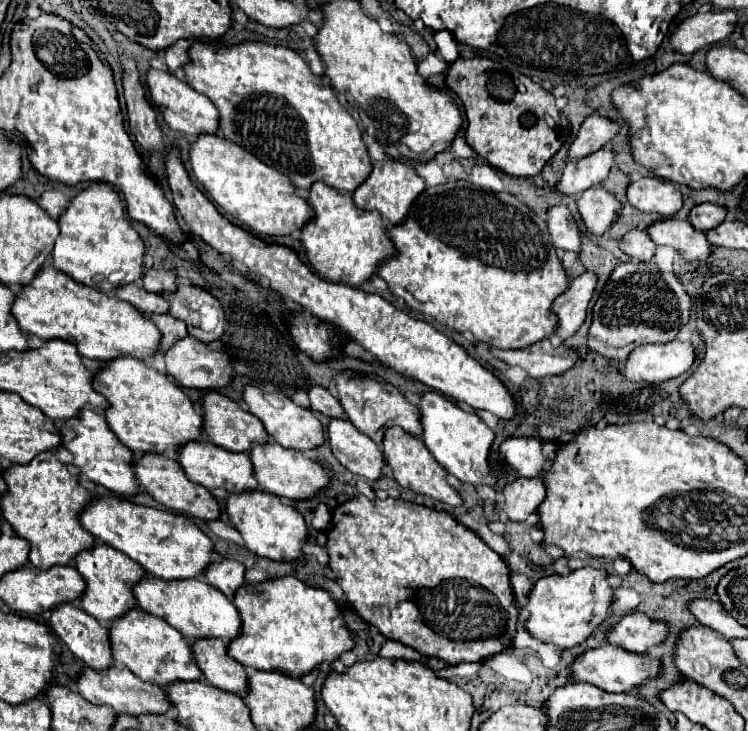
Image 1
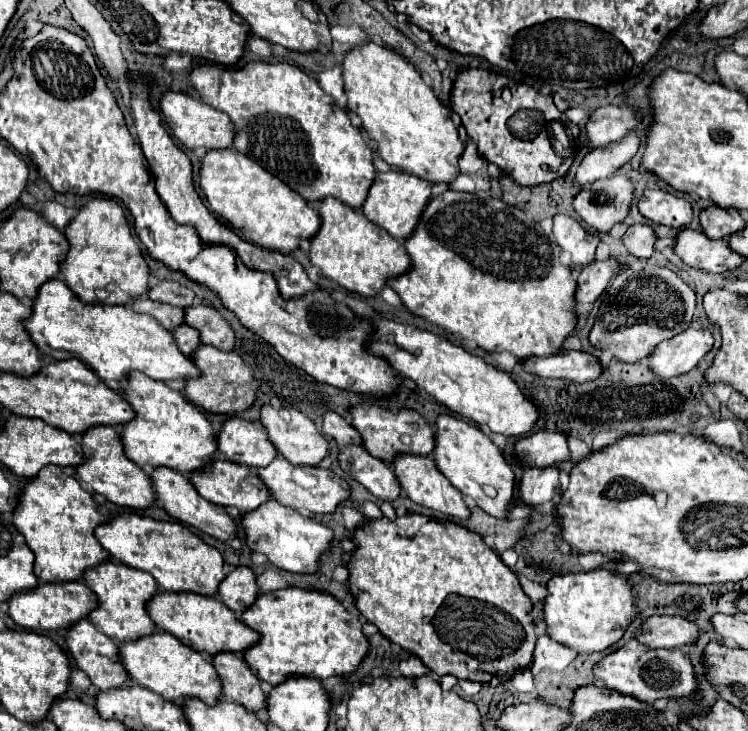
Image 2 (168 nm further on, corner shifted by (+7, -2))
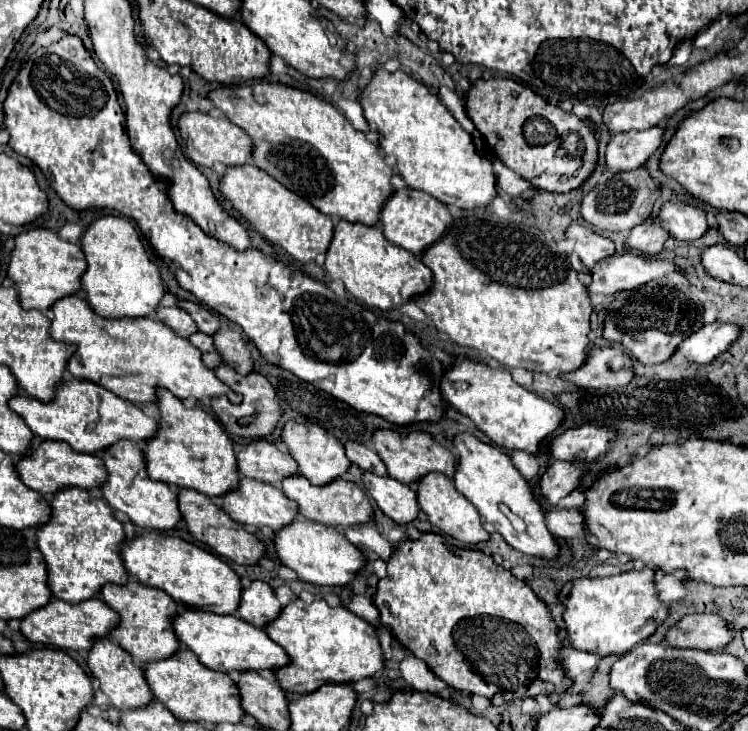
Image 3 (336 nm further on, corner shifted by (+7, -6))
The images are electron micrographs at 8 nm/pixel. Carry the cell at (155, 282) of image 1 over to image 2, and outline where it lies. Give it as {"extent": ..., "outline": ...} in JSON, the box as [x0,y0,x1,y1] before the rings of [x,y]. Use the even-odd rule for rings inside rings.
{"extent":[146,280,194,308],"outline":[[[162,280],[160,284],[148,288],[146,296],[150,300],[158,300],[158,302],[166,302],[166,304],[172,304],[172,306],[180,306],[180,308],[186,308],[192,304],[192,296],[194,292],[178,282],[170,282],[170,280]]]}

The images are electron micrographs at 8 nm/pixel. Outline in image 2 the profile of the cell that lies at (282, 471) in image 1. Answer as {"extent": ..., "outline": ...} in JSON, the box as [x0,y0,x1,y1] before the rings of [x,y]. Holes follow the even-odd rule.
{"extent":[258,456,350,514],"outline":[[[276,456],[276,460],[272,460],[272,464],[258,468],[258,476],[260,480],[264,480],[264,484],[268,484],[268,490],[272,492],[272,498],[278,500],[282,506],[290,506],[290,508],[304,508],[312,514],[330,514],[336,510],[336,506],[346,500],[350,496],[348,492],[348,484],[336,476],[332,470],[326,468],[312,468],[312,476],[310,476],[310,466],[304,466],[304,477],[294,478],[294,470],[296,466],[290,464],[288,460],[284,460],[284,456]]]}

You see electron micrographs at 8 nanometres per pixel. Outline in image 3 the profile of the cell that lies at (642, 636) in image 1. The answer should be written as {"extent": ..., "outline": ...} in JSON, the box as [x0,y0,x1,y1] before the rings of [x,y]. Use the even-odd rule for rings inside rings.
{"extent":[666,614,732,650],"outline":[[[690,614],[666,634],[666,642],[672,648],[722,650],[732,642],[730,628],[732,624],[728,624],[722,616]]]}

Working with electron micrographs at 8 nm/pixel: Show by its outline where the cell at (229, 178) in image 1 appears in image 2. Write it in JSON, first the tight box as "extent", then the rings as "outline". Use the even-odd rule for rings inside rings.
{"extent":[200,148,320,254],"outline":[[[234,148],[208,150],[204,154],[200,166],[200,188],[210,210],[232,224],[242,240],[268,250],[288,254],[298,248],[300,240],[312,238],[320,228],[318,212],[300,194]]]}

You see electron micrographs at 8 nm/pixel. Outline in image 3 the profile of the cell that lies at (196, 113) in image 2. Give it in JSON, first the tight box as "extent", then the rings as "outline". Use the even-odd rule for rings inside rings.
{"extent":[178,112,254,168],"outline":[[[188,112],[180,118],[178,130],[180,130],[180,136],[186,146],[186,156],[194,164],[212,168],[216,162],[220,162],[224,166],[244,166],[244,164],[252,162],[252,150],[254,150],[252,138],[228,120],[218,120],[210,114],[202,114],[202,112]]]}

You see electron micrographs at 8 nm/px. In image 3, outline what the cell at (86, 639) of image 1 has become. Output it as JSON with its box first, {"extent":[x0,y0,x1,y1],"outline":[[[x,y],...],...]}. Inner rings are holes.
{"extent":[88,640,154,710],"outline":[[[96,640],[90,654],[88,654],[88,668],[92,674],[100,680],[100,690],[110,698],[112,706],[118,710],[132,710],[132,708],[142,708],[148,700],[154,700],[154,694],[146,682],[144,670],[128,656],[126,650],[122,650],[118,644],[110,640]]]}

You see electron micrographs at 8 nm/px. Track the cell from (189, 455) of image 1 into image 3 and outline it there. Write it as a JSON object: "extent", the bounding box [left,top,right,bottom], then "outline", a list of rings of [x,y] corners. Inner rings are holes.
{"extent":[222,478,298,532],"outline":[[[240,478],[238,490],[222,496],[222,508],[224,508],[224,512],[228,512],[230,518],[238,520],[240,524],[250,524],[250,526],[256,526],[256,528],[268,526],[274,532],[278,532],[286,524],[292,524],[292,520],[298,518],[296,504],[292,500],[288,500],[280,488],[252,480],[252,478]]]}

